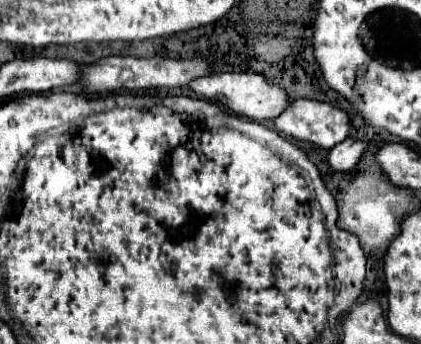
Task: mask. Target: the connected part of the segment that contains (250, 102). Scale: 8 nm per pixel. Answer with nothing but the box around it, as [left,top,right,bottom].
[189,73,293,121]

